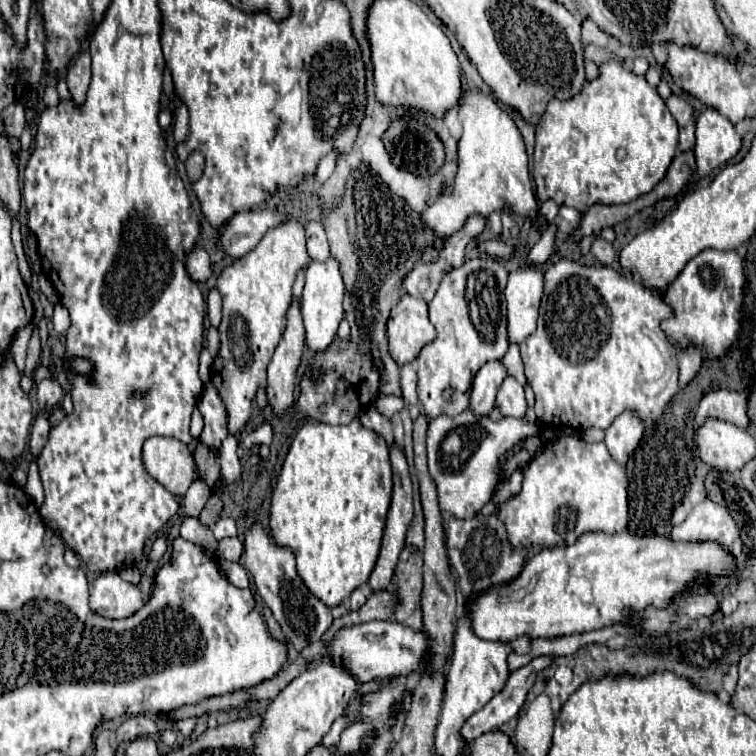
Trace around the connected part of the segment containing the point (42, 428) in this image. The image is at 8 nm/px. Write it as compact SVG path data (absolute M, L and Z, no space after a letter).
M38 413L32 423L32 431L30 431L30 453L34 459L38 459L38 453L42 451L46 439L48 439L48 431L50 431L50 423L48 423L46 415Z

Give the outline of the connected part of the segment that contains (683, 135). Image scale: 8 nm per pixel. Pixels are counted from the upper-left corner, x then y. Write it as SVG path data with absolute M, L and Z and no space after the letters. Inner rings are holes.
M670 95L670 101L666 99L666 105L670 105L670 113L680 127L680 149L682 151L692 149L694 147L694 131L696 131L694 107L682 95Z

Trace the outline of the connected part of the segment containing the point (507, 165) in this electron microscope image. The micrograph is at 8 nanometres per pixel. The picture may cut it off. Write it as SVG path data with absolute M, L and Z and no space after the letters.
M464 83L462 87L462 99L460 99L460 105L458 105L458 117L464 125L464 133L458 141L458 173L456 173L456 179L454 179L454 185L452 185L452 191L450 195L442 195L434 205L430 205L424 213L422 213L422 223L432 227L440 237L448 237L452 233L456 233L458 229L464 227L466 219L472 217L472 215L482 215L482 217L488 217L490 213L500 213L502 207L510 209L512 213L520 213L520 215L530 215L530 217L536 217L536 223L540 227L544 227L544 219L540 215L536 215L538 211L538 201L534 197L534 189L532 189L532 183L530 183L530 175L528 175L528 155L526 155L526 147L524 147L524 141L522 141L522 135L516 127L516 123L512 121L512 117L498 105L498 101L480 91L476 85L470 85L470 83Z

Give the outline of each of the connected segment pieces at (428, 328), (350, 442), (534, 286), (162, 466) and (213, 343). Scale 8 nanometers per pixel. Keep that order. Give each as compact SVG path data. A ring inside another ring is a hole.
M404 295L390 311L388 341L390 355L398 367L414 361L420 349L436 337L434 325L428 321L428 307L422 299Z
M352 419L348 425L306 423L292 439L272 493L270 529L278 545L292 549L298 575L328 607L340 605L358 585L368 581L380 553L390 495L392 467L386 441L372 429L366 429L360 419Z
M536 265L518 267L506 285L508 301L508 339L522 343L536 331L538 307L544 291L544 269Z
M150 437L142 449L148 473L174 495L184 495L194 479L196 463L186 443L174 437Z
M214 327L208 329L208 335L206 335L206 347L210 351L212 357L218 355L218 347L220 347L220 339L218 339L218 331Z

